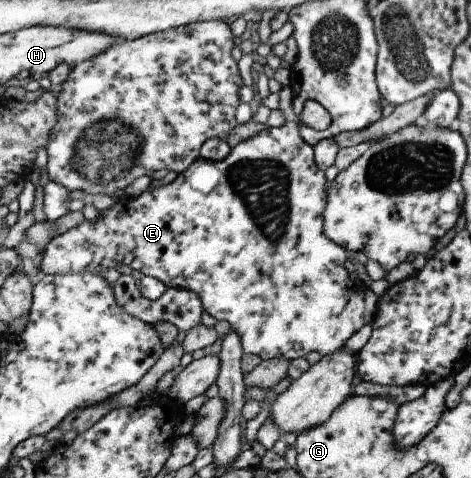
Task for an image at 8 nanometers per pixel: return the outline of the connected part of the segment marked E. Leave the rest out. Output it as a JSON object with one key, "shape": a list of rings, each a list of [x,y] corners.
{"shape":[[[282,85],[277,92],[279,96],[278,110],[282,113],[282,123],[277,127],[266,127],[256,135],[240,141],[233,146],[228,154],[219,161],[198,160],[190,165],[183,173],[167,185],[162,185],[146,190],[137,197],[118,200],[109,209],[102,211],[94,222],[84,220],[76,227],[68,229],[65,233],[52,239],[52,242],[43,252],[42,272],[46,275],[67,275],[70,273],[94,273],[102,274],[110,268],[116,268],[118,262],[130,262],[129,266],[139,270],[145,276],[156,277],[168,286],[168,288],[187,288],[194,291],[201,302],[201,307],[217,321],[224,319],[229,328],[239,334],[241,347],[244,353],[256,354],[261,360],[283,358],[291,361],[293,358],[304,357],[308,352],[316,350],[321,355],[328,355],[337,351],[347,338],[354,332],[358,332],[364,324],[368,324],[375,317],[375,310],[379,296],[374,295],[366,286],[364,290],[354,290],[354,282],[348,279],[348,273],[344,269],[344,262],[349,254],[341,246],[332,242],[323,233],[322,211],[326,204],[328,183],[324,179],[323,170],[313,161],[313,147],[305,143],[299,135],[299,127],[307,125],[314,130],[321,131],[330,123],[330,115],[315,100],[306,100],[302,112],[298,116],[294,114],[291,105],[291,90],[288,85]]]}

